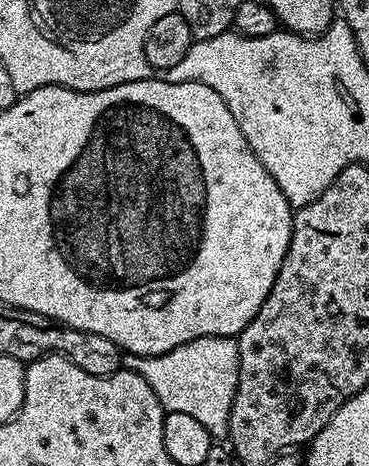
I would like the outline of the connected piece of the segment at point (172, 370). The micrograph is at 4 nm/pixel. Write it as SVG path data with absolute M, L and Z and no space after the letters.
M200 337L196 341L188 341L168 353L159 355L126 355L125 370L134 371L148 385L152 385L152 393L160 401L162 410L172 413L184 413L187 417L200 421L204 429L208 429L211 440L222 441L227 438L230 429L232 401L236 397L238 384L238 341L234 337Z

